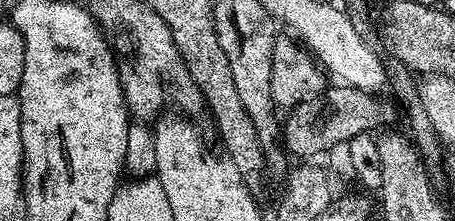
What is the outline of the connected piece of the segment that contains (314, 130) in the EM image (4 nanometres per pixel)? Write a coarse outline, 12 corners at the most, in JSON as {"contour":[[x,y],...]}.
{"contour":[[348,86],[298,99],[283,120],[290,157],[329,152],[396,125],[392,99]]}

